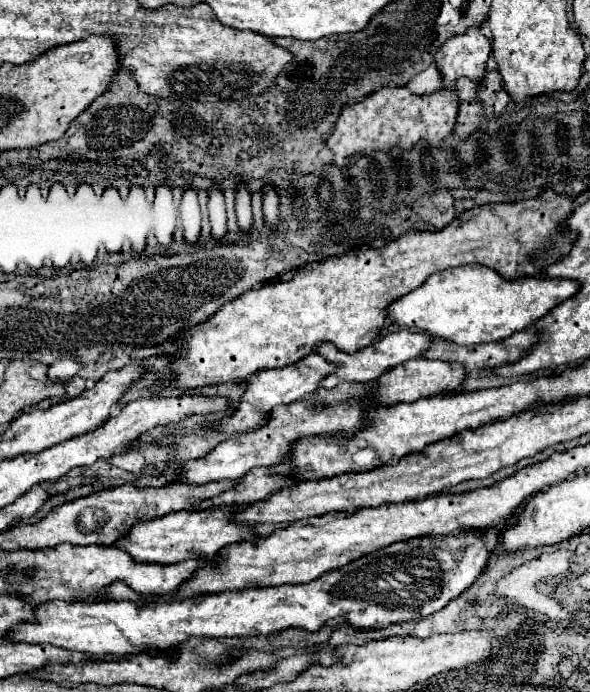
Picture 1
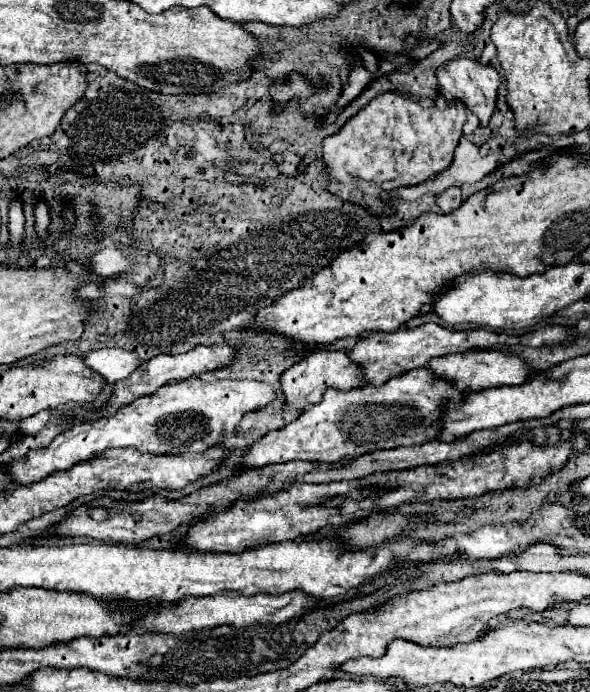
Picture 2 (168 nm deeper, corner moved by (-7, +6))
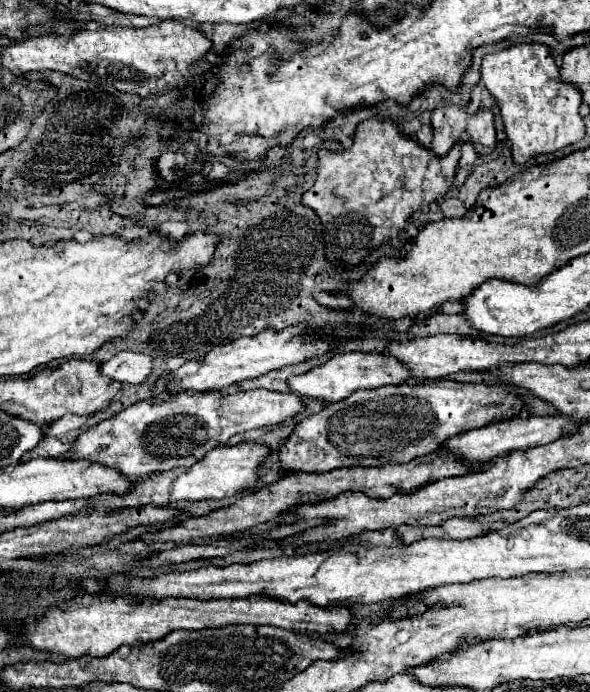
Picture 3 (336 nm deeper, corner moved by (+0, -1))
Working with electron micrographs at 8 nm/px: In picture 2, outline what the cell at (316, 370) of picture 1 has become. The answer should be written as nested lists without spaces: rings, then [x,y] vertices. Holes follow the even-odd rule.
[[[318,349],[314,353],[310,353],[308,357],[304,357],[298,365],[292,365],[290,369],[286,369],[280,377],[280,385],[282,391],[286,395],[286,405],[290,411],[294,409],[308,409],[308,405],[314,405],[322,399],[322,393],[328,387],[334,389],[356,389],[362,385],[368,385],[368,381],[362,375],[362,369],[358,363],[354,363],[344,351],[328,351],[328,349]]]

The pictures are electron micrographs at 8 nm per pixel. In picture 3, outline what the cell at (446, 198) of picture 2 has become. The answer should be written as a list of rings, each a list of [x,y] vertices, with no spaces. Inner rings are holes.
[[[445,198],[445,200],[439,204],[439,208],[441,208],[441,212],[443,212],[447,218],[459,218],[459,216],[463,216],[463,214],[467,212],[467,208],[463,206],[463,202],[457,200],[457,198]]]

